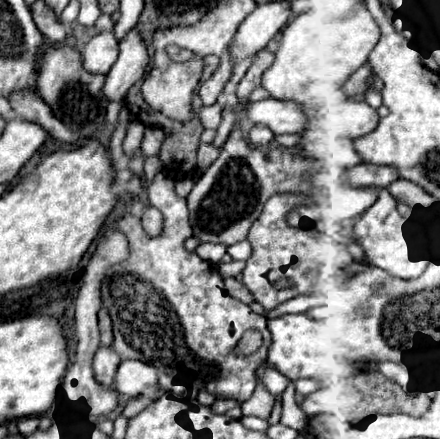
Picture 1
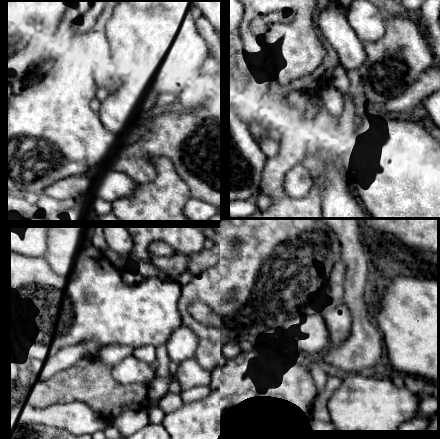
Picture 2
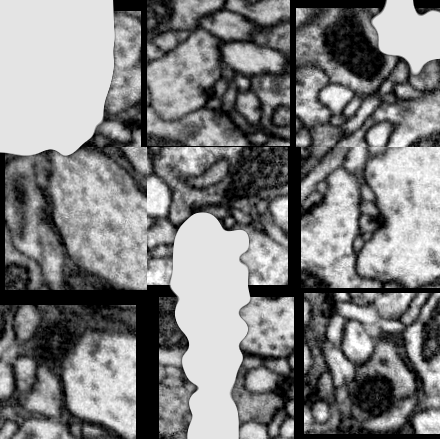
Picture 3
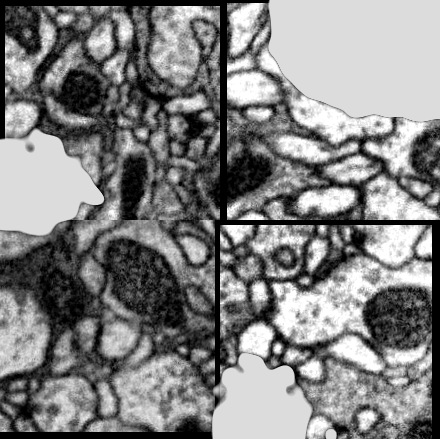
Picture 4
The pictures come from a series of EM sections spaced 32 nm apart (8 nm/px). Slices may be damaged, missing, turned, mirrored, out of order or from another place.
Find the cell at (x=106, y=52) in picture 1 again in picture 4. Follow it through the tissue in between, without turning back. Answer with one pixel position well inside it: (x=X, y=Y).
(x=100, y=43)

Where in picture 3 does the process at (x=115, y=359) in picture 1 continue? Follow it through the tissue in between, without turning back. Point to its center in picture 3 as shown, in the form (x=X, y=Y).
(x=24, y=369)

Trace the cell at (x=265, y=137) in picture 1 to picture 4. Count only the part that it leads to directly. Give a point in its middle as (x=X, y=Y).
(x=256, y=115)

